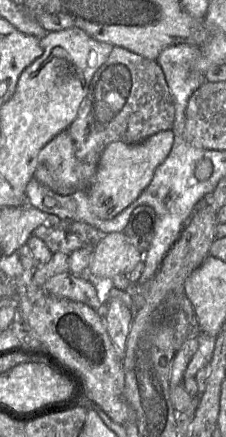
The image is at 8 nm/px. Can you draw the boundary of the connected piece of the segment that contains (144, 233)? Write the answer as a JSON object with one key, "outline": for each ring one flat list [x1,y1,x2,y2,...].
{"outline":[[142,205,131,214,124,234,143,254,149,248,154,234,155,211,152,207]]}

